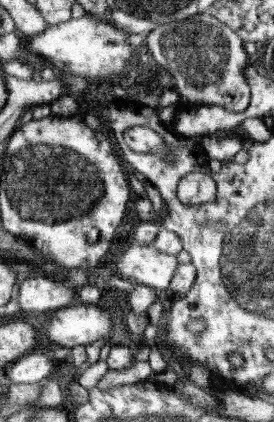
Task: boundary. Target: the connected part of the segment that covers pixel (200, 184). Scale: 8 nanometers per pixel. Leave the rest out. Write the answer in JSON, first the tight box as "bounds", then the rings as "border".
{"bounds":[176,172,216,205],"border":[[[188,172],[178,182],[176,195],[183,204],[198,205],[216,198],[216,181],[206,172]]]}

